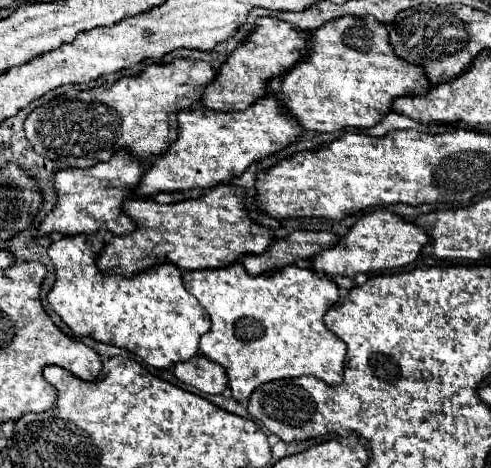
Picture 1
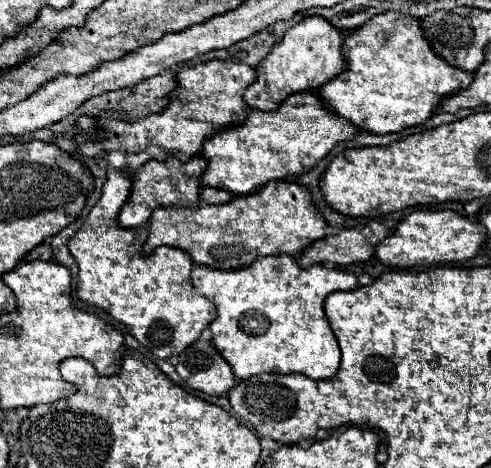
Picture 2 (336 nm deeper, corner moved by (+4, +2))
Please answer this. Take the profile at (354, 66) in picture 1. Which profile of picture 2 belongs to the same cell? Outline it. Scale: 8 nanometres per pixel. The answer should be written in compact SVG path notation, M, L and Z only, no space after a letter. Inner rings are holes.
M402 12L378 14L372 20L368 20L362 28L348 32L344 40L344 58L348 62L348 70L338 74L334 80L326 82L318 90L318 94L320 98L324 98L324 104L332 112L350 120L360 130L372 134L392 134L410 126L422 126L430 116L436 114L440 102L446 96L464 90L474 80L472 72L464 72L440 60L440 56L432 52L432 46L428 44L428 40L424 40L424 34L420 32L420 18Z

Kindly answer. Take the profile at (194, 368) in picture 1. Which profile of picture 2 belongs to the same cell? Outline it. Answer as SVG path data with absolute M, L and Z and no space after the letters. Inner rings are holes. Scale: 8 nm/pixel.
M198 340L178 354L176 372L190 388L208 396L226 394L236 384L232 368L224 362L214 344L206 340Z

